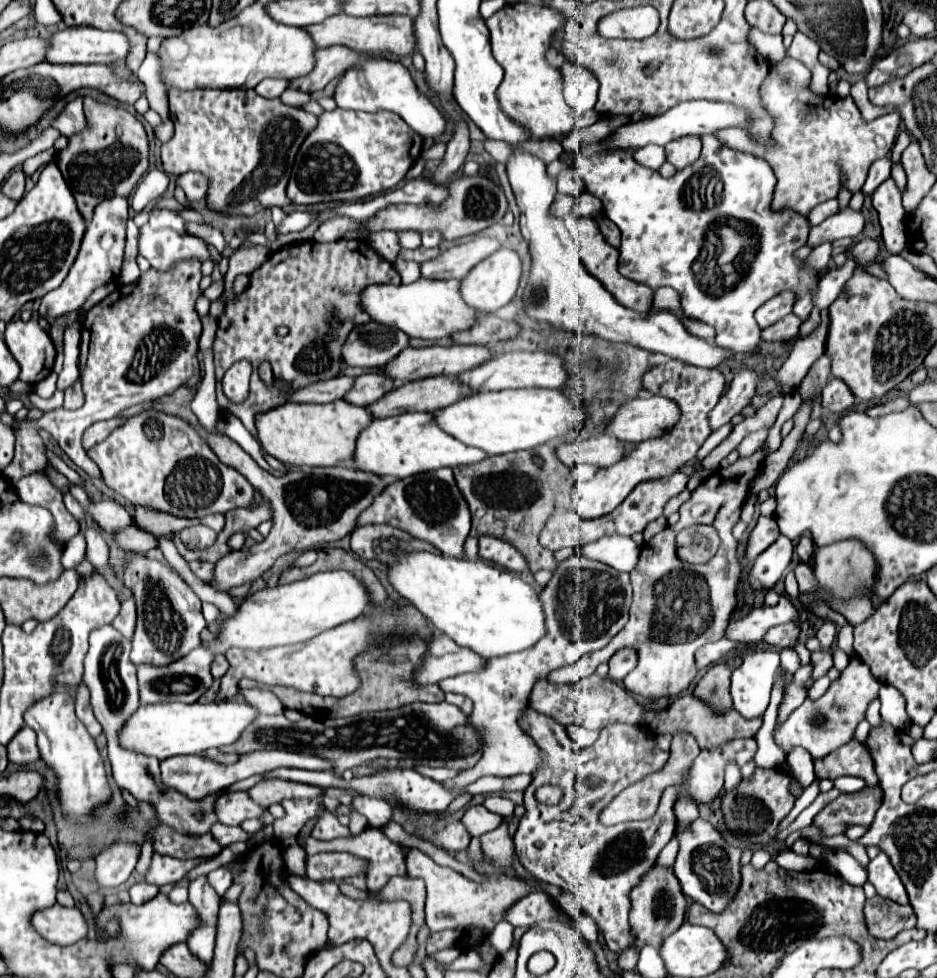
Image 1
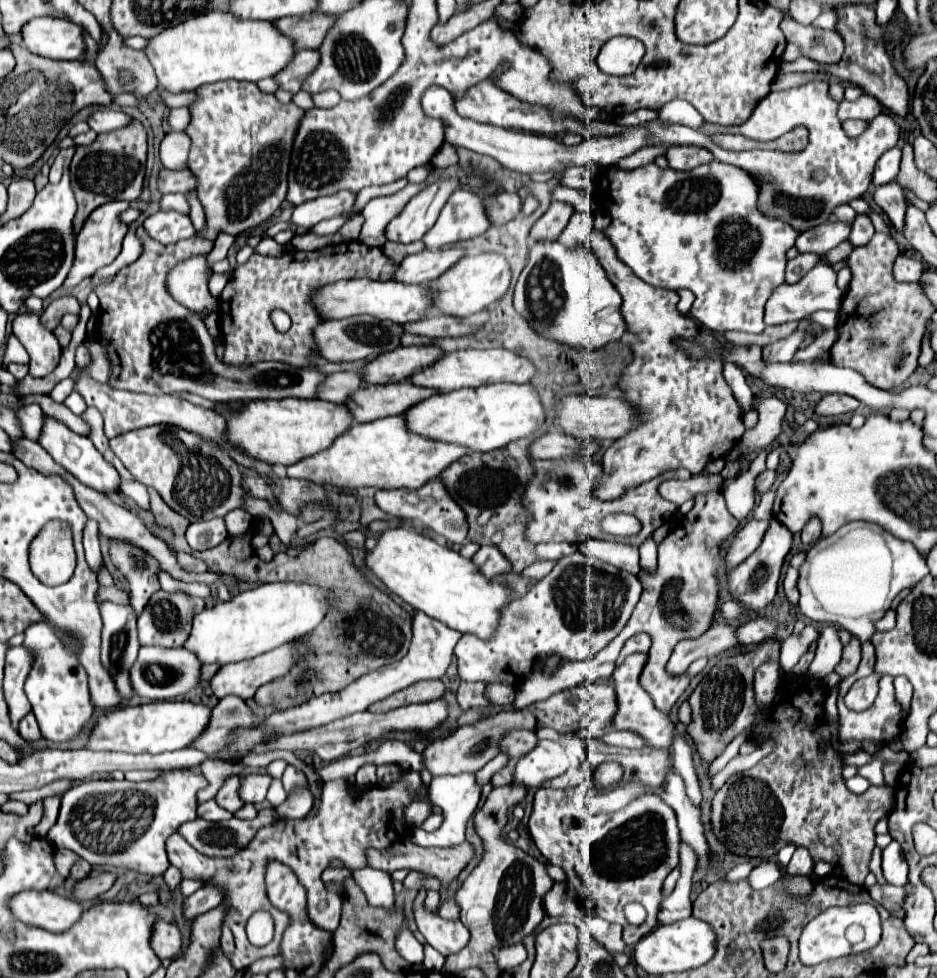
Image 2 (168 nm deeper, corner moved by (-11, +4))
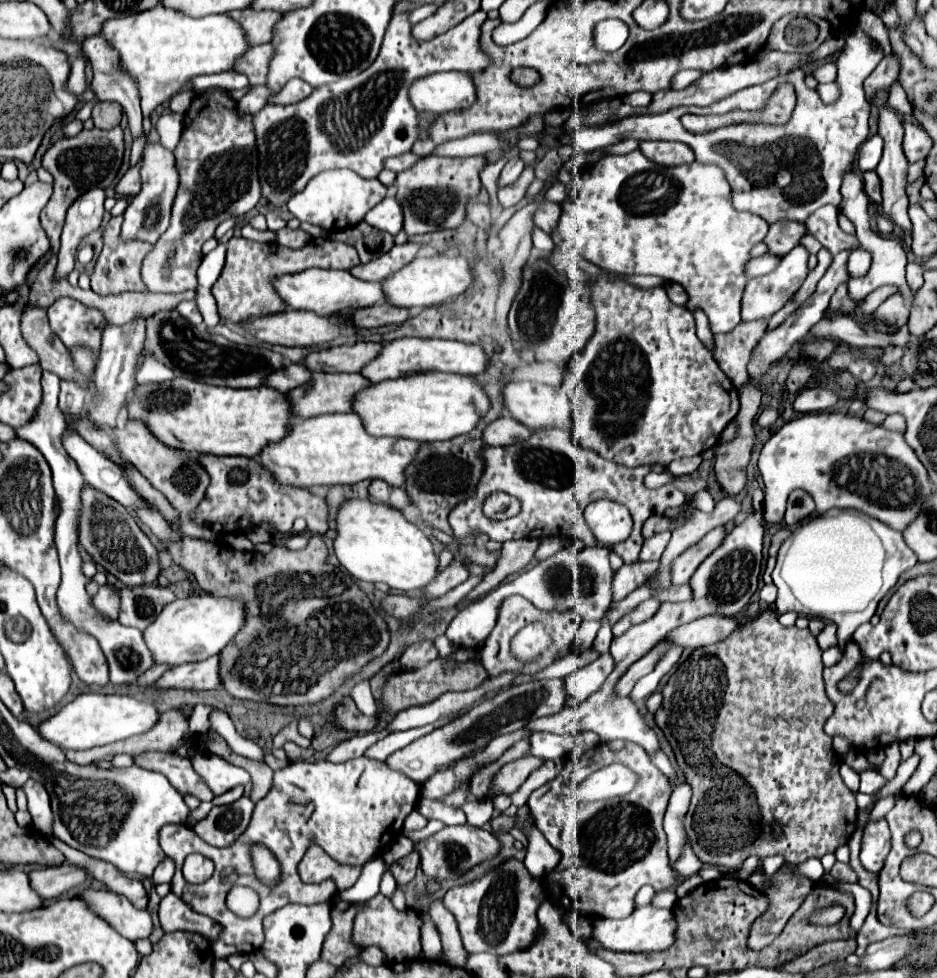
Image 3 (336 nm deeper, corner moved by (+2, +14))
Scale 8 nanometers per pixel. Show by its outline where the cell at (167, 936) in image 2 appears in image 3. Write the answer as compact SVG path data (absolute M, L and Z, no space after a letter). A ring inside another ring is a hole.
M86 890L80 898L84 898L86 904L106 922L110 922L110 926L116 928L124 938L132 942L140 938L150 938L152 934L150 912L134 908L128 898L110 890Z

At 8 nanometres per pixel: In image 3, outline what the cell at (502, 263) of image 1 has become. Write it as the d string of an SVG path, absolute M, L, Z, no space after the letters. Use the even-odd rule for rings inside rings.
M436 254L430 258L416 258L400 272L394 272L388 276L388 280L382 282L384 294L388 296L388 302L402 306L402 308L430 308L444 304L448 298L456 298L464 294L464 290L470 288L474 282L474 268L466 256L446 256Z

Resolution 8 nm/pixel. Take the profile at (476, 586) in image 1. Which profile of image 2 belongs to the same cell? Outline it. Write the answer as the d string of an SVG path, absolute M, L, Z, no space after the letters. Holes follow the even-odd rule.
M387 528L377 536L373 550L367 550L365 566L387 586L389 592L403 598L413 608L427 616L445 622L459 632L473 632L479 638L491 638L495 620L505 604L511 602L511 588L495 580L485 582L477 574L473 560L463 558L459 552L439 546L435 540L417 534L411 528Z

